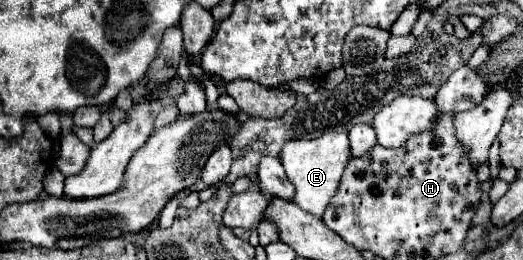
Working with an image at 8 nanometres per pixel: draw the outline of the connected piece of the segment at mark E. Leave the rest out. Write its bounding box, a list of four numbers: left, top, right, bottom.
[278,132,350,218]

